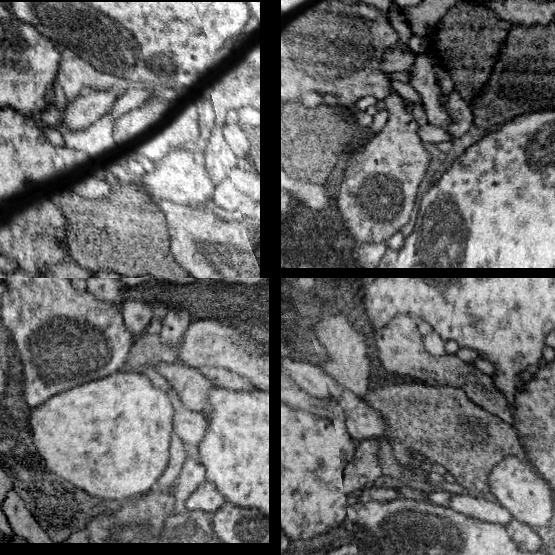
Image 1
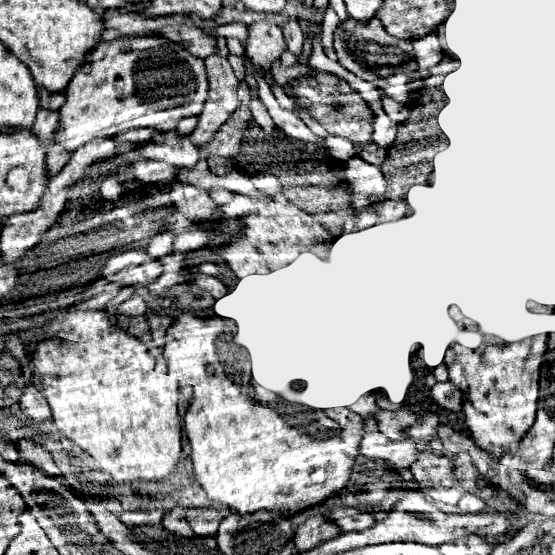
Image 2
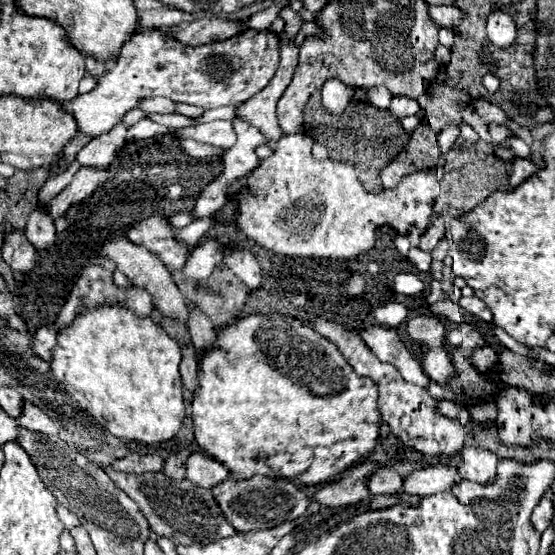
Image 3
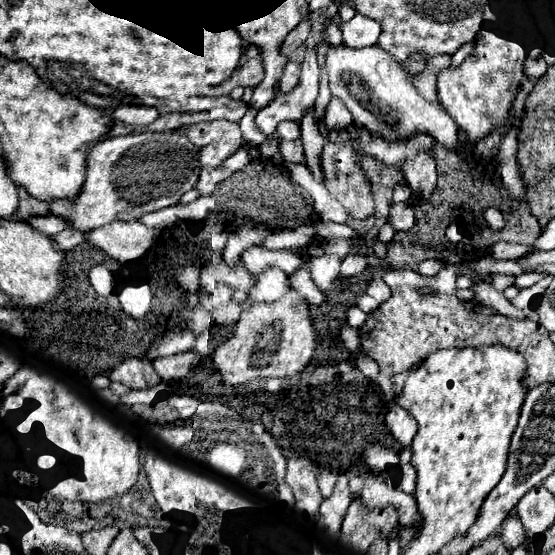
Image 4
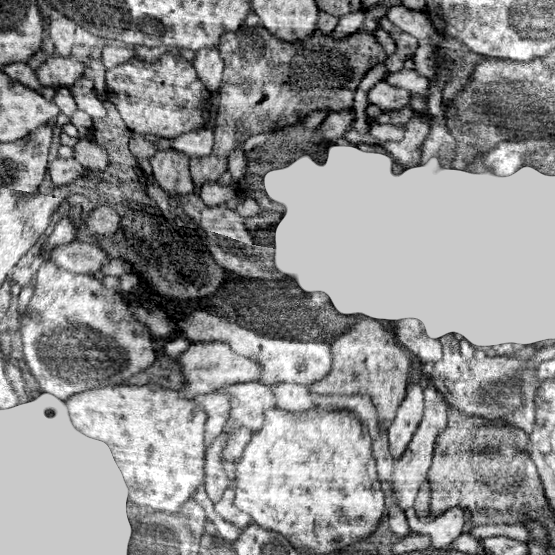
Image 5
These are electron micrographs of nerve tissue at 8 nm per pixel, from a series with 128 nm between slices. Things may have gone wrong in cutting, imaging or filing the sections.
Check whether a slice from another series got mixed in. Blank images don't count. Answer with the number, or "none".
none

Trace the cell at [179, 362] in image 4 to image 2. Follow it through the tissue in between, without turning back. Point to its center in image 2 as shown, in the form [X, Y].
[173, 274]

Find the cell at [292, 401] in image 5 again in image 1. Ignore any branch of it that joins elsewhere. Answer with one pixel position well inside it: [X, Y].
[227, 380]

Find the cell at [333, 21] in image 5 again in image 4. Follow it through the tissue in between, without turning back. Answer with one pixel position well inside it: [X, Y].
[310, 134]

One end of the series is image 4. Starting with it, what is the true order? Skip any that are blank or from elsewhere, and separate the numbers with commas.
4, 2, 3, 1, 5

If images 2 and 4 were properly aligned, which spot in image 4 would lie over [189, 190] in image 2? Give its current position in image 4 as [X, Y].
[175, 292]

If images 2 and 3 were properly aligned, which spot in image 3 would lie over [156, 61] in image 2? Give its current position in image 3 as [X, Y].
[211, 53]

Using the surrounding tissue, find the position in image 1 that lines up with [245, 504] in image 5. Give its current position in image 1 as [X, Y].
[224, 486]

